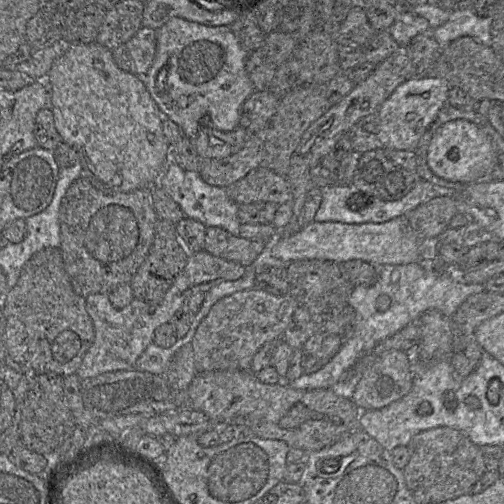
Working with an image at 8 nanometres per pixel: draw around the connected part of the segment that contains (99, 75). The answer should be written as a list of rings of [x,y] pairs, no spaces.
[[[96,42],[90,44],[68,44],[63,54],[53,62],[45,79],[49,92],[49,108],[53,113],[55,128],[61,136],[62,142],[70,145],[78,153],[78,161],[81,164],[81,177],[86,178],[95,188],[106,194],[149,188],[158,183],[163,169],[170,161],[170,144],[162,130],[162,120],[164,117],[144,83],[139,79],[139,76],[135,73],[121,70],[114,62],[110,49]]]

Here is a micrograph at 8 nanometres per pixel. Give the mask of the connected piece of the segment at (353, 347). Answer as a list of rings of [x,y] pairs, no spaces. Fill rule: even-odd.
[[[420,262],[383,265],[374,284],[354,286],[348,304],[356,312],[356,323],[351,334],[343,337],[344,341],[339,351],[318,371],[311,374],[303,373],[297,379],[285,383],[294,389],[342,389],[338,387],[338,382],[343,380],[343,374],[377,343],[417,322],[427,310],[436,309],[451,317],[467,297],[483,291],[486,291],[484,284],[463,283],[455,273],[437,273],[426,269]]]

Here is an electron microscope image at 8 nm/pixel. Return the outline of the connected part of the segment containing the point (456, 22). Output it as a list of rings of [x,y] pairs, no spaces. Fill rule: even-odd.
[[[473,9],[452,12],[448,21],[431,30],[441,49],[462,36],[472,37],[486,46],[492,45],[491,16],[480,16]]]

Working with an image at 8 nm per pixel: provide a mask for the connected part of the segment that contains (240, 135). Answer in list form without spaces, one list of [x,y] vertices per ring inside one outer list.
[[[199,124],[198,133],[188,139],[192,140],[199,156],[206,160],[234,154],[242,148],[251,134],[250,131],[240,126],[232,131],[220,131],[202,128]]]

